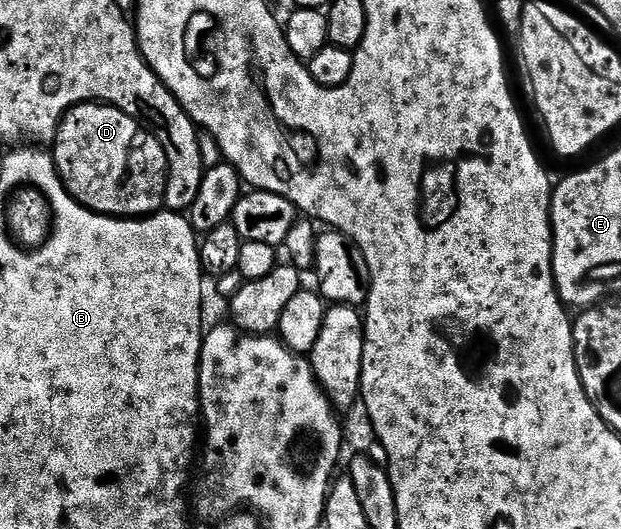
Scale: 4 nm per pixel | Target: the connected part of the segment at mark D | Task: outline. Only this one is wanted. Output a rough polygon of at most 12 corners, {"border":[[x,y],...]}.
{"border":[[75,105],[53,142],[68,193],[138,219],[166,204],[159,138],[115,106]]}

